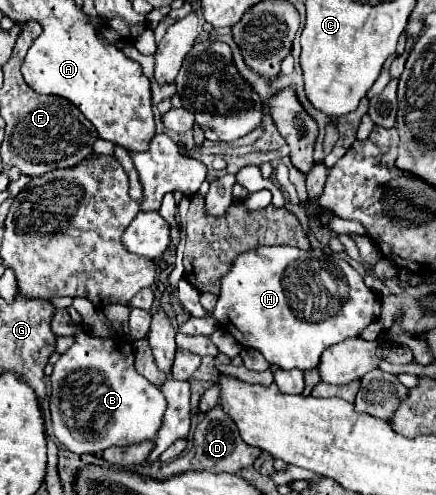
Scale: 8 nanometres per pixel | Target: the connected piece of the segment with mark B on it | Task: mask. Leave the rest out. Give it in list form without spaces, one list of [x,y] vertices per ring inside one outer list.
[[[87,332],[75,336],[75,344],[61,354],[59,362],[53,366],[51,382],[51,420],[57,440],[75,454],[101,454],[109,446],[137,444],[143,440],[155,440],[165,412],[165,396],[149,380],[145,380],[133,366],[133,348],[121,338],[97,338]]]

